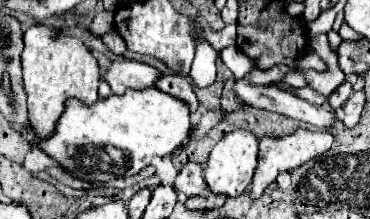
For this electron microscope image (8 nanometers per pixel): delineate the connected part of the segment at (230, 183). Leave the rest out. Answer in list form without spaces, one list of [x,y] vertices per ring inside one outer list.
[[[236,129],[236,131],[226,133],[216,143],[216,147],[212,149],[212,153],[208,157],[206,169],[204,169],[204,179],[214,193],[224,193],[224,195],[230,195],[230,197],[238,197],[248,189],[248,185],[254,177],[254,171],[258,167],[258,141],[260,139],[252,131]]]

